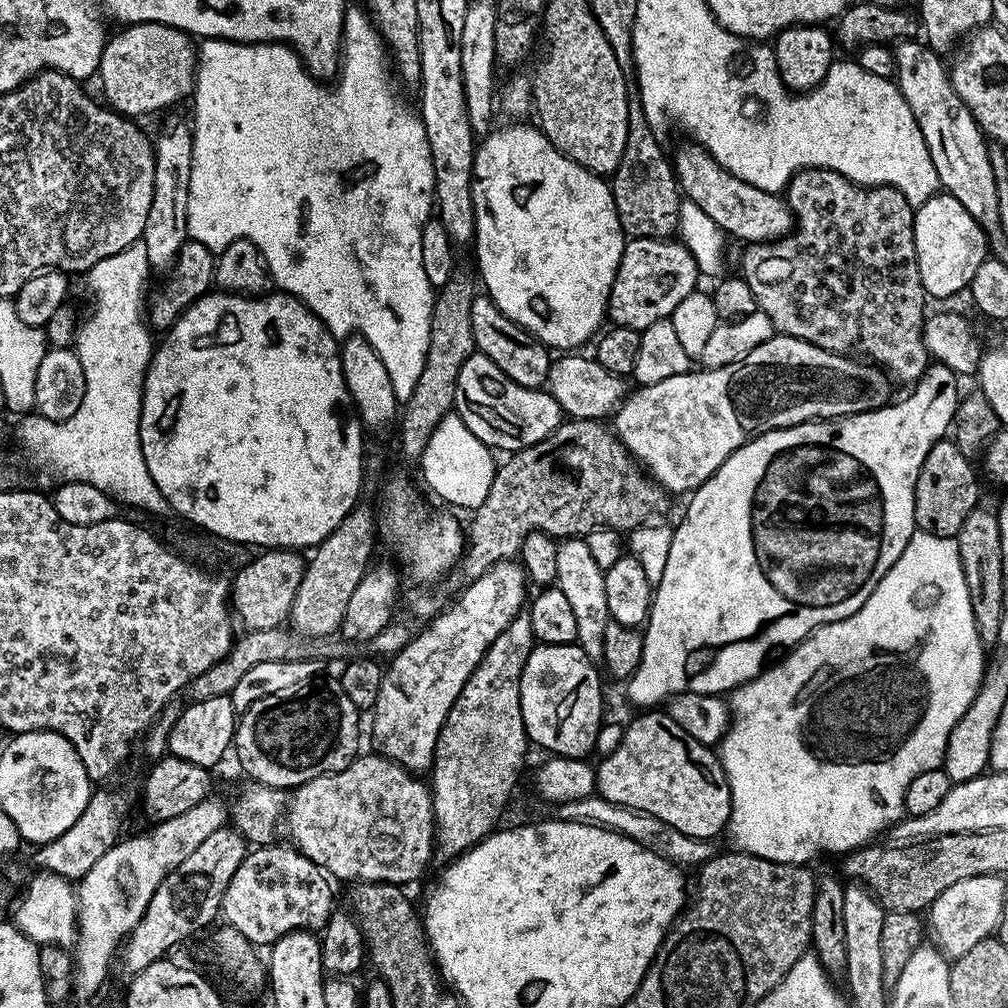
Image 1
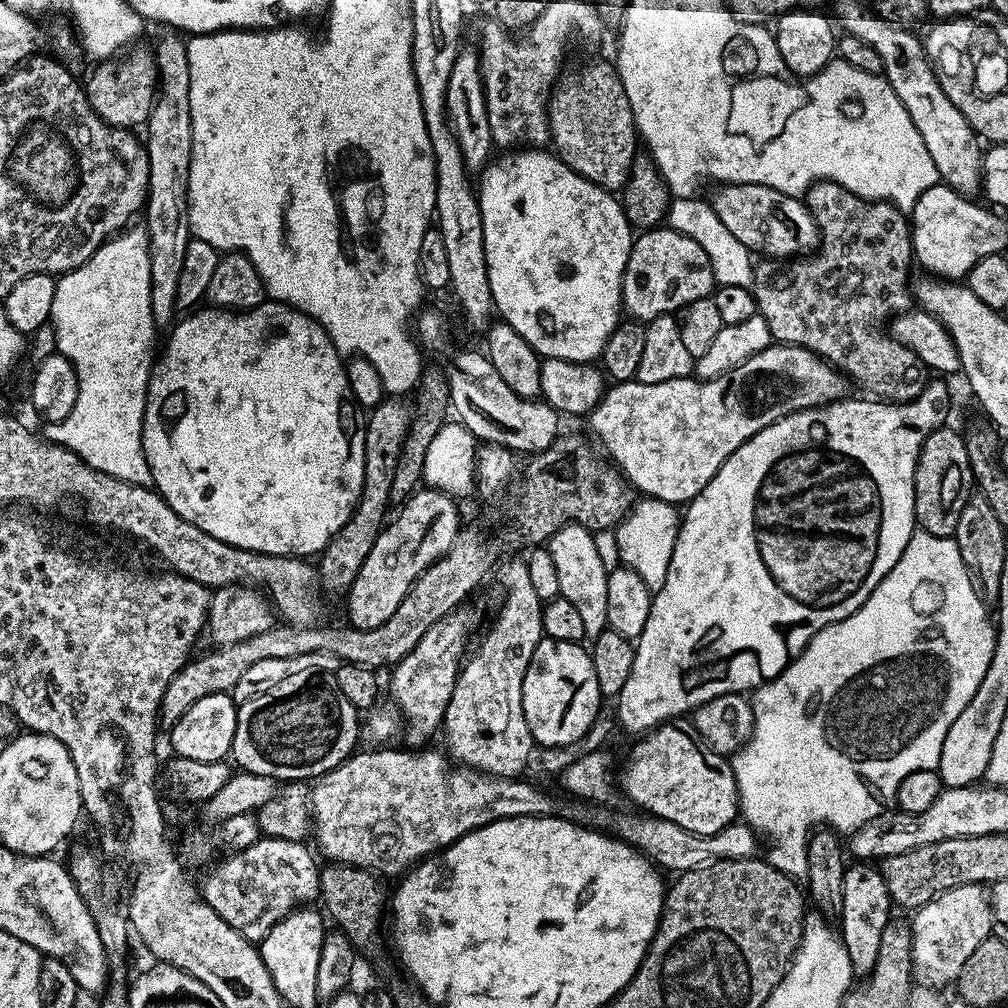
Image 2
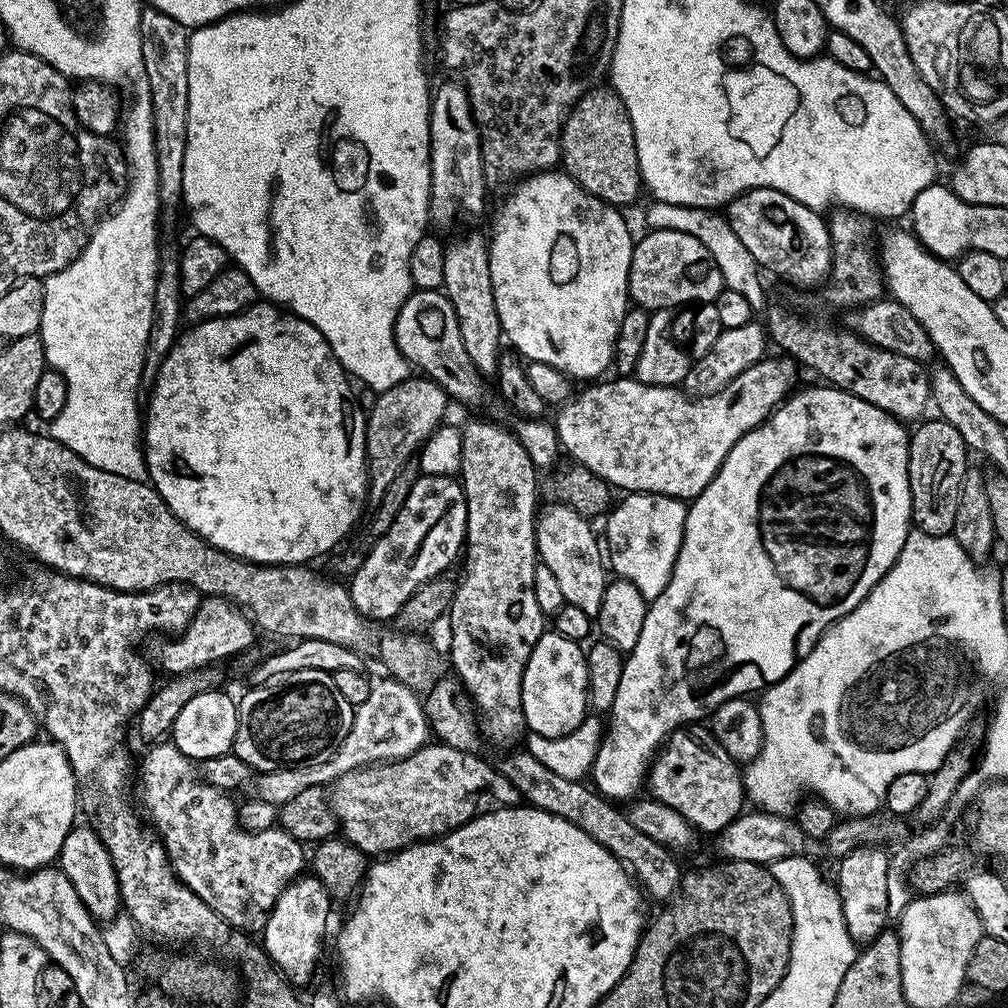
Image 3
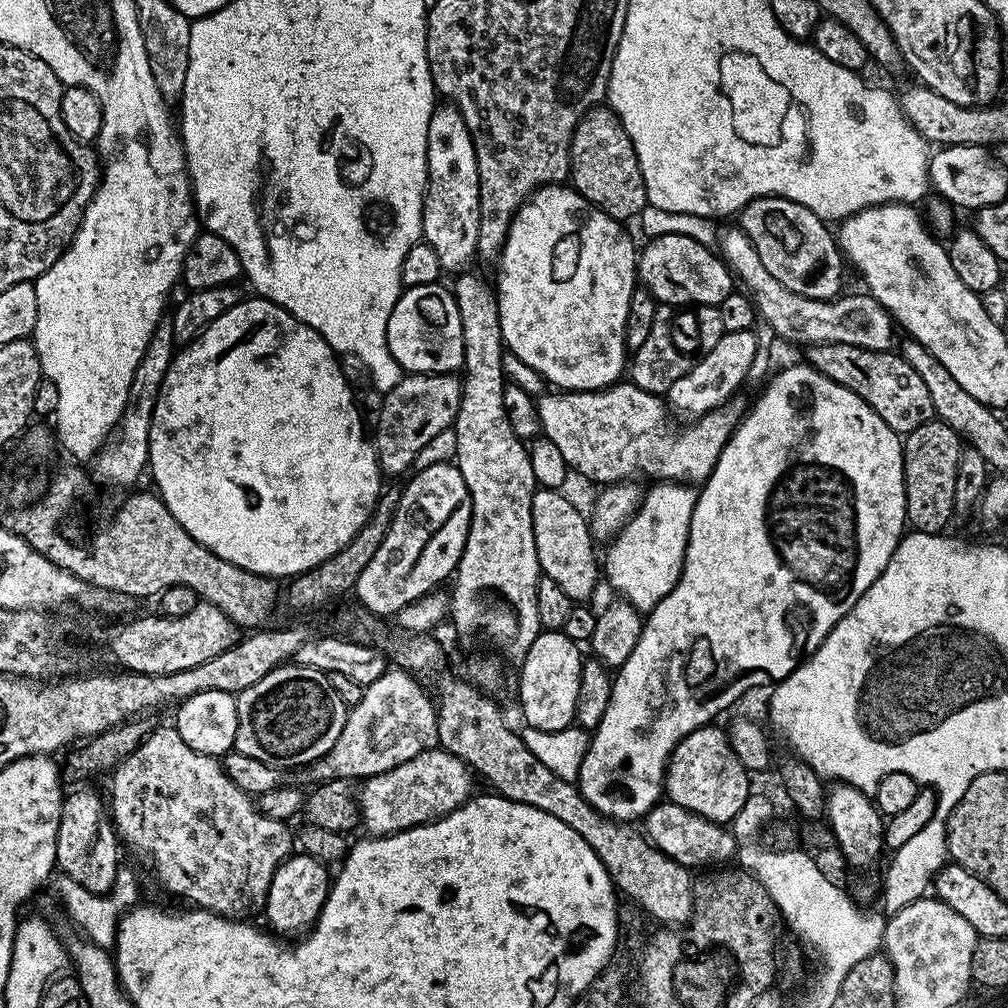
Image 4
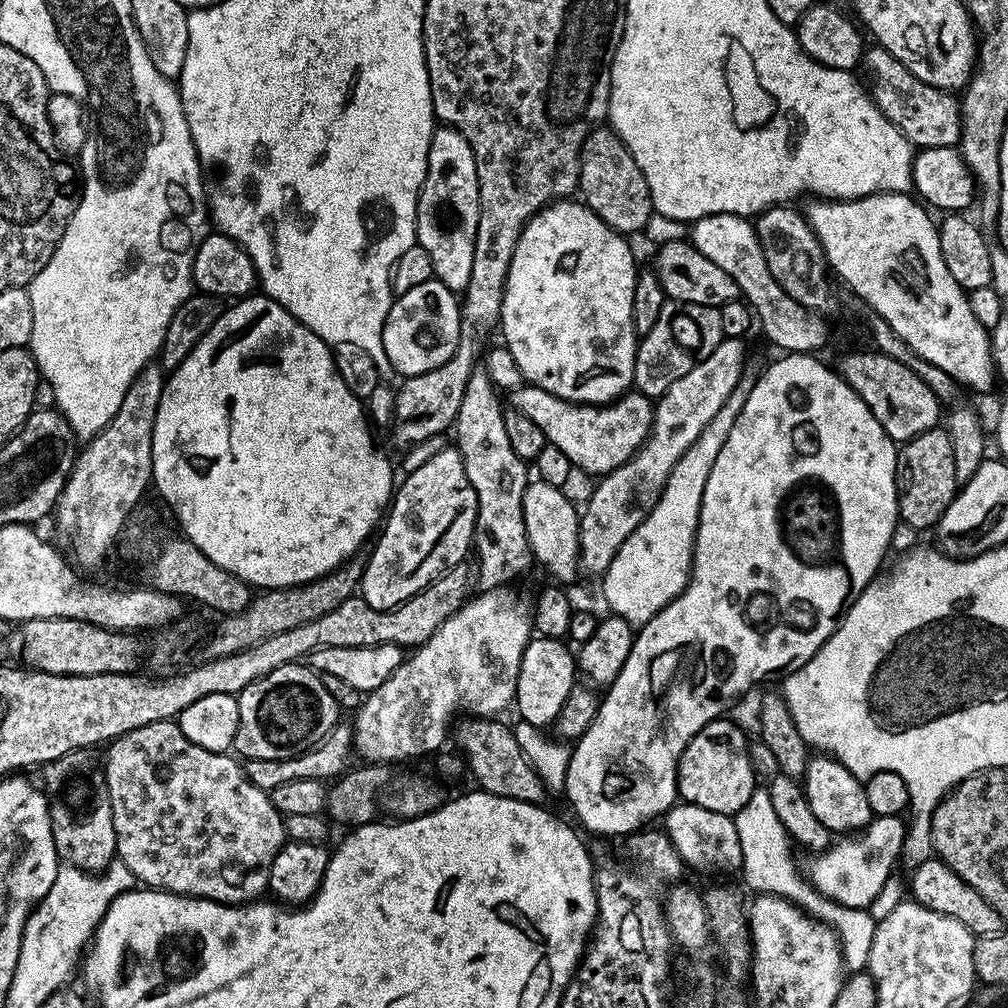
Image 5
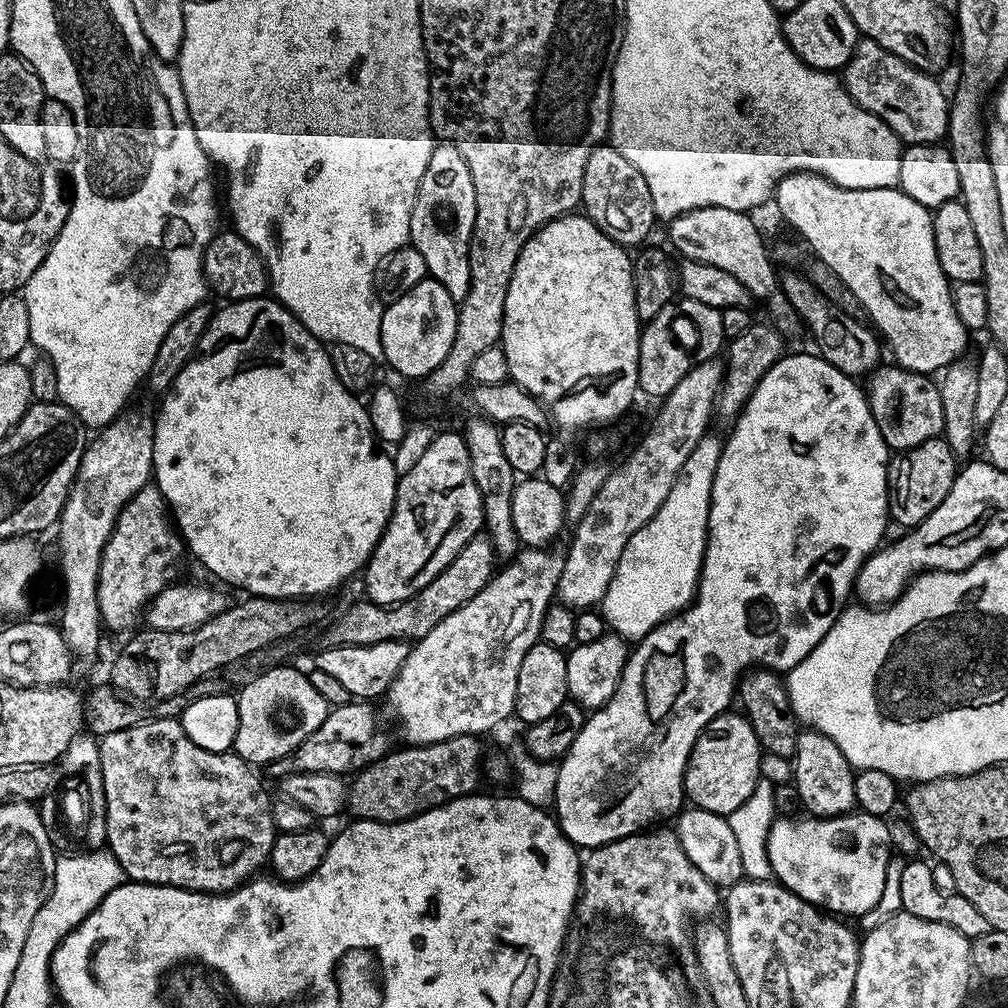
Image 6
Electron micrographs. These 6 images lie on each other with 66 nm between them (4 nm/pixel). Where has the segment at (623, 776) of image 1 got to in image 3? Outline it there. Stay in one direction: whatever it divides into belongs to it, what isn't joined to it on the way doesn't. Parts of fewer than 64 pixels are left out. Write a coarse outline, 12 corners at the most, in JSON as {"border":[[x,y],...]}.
{"border":[[704,726],[673,732],[646,784],[701,833],[746,804],[741,765]]}

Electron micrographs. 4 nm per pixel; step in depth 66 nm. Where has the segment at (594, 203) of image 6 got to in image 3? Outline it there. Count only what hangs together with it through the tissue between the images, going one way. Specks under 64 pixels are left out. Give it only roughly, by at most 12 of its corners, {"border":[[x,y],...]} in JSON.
{"border":[[597,86],[568,112],[560,164],[608,204],[642,193],[634,126]]}

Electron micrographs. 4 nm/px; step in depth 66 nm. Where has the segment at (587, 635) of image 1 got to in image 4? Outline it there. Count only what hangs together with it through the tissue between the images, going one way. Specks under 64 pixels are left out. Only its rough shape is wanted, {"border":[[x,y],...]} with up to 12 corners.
{"border":[[563,491],[532,499],[543,575],[588,602],[602,568],[597,545]]}

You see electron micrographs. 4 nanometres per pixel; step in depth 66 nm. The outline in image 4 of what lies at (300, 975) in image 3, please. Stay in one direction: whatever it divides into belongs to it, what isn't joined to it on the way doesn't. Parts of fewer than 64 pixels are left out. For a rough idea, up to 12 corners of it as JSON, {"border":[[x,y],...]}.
{"border":[[293,854],[262,909],[273,933],[299,937],[320,917],[325,861]]}

